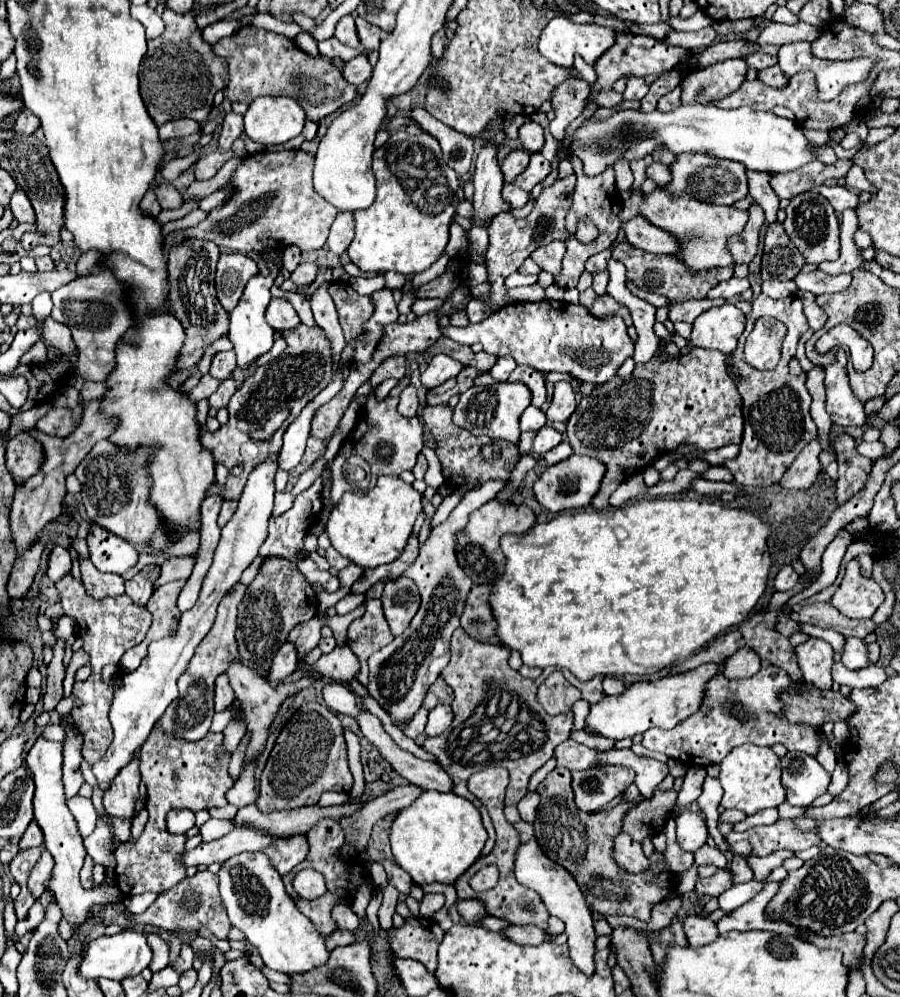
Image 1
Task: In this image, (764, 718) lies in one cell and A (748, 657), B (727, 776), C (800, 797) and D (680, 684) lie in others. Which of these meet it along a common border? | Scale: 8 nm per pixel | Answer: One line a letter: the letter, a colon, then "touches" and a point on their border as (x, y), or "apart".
A: touches (739, 678)
B: touches (744, 744)
C: touches (803, 752)
D: touches (690, 715)

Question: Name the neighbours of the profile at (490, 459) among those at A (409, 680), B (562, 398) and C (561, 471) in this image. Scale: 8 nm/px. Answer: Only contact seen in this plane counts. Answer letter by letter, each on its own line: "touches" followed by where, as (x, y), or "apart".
A: touches (493, 479)
B: apart
C: apart

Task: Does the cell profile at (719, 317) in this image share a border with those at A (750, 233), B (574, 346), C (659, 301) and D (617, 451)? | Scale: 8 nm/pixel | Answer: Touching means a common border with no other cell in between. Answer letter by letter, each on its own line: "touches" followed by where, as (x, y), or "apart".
A: apart
B: apart
C: apart
D: touches (713, 349)

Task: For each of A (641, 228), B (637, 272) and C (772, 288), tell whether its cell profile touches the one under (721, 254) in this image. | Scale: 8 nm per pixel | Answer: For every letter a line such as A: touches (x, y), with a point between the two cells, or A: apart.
A: touches (663, 230)
B: touches (703, 270)
C: apart

